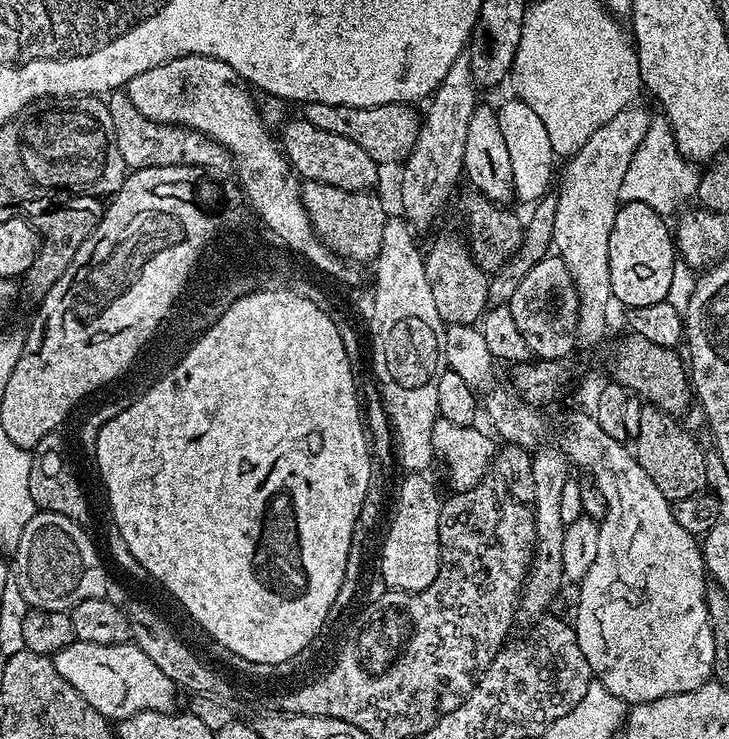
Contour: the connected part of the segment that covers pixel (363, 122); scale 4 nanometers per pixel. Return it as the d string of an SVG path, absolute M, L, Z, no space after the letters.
M310 102L309 104L304 104L302 110L303 119L310 121L314 126L318 126L318 130L327 130L330 134L339 134L342 138L350 138L350 142L355 142L357 146L362 146L362 150L366 150L366 154L370 154L370 158L374 158L377 164L381 166L387 166L392 162L401 163L405 161L406 157L411 153L413 146L415 146L415 140L417 132L421 126L421 117L417 114L416 108L410 104L387 104L386 106L338 106L337 104L323 104L322 102Z

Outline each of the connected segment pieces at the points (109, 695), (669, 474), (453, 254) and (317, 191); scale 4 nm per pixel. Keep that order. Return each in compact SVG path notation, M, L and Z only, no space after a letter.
M75 639L70 646L58 650L54 659L58 674L109 722L119 722L146 710L171 712L177 707L175 682L166 678L134 643L95 644Z
M644 406L639 415L639 431L634 439L636 461L670 502L696 496L708 488L706 463L700 441L683 428L681 421L660 408Z
M440 236L432 244L432 249L427 249L424 257L426 278L430 278L430 294L434 294L434 306L438 306L438 314L444 319L445 325L470 324L475 325L483 317L489 307L488 282L489 273L483 272L468 253L468 245L463 239L456 236Z
M313 180L303 181L300 186L300 200L321 242L348 262L375 261L382 246L382 230L386 230L389 213L384 212L384 204L376 194L372 190L338 190L338 186L326 186L326 182Z

